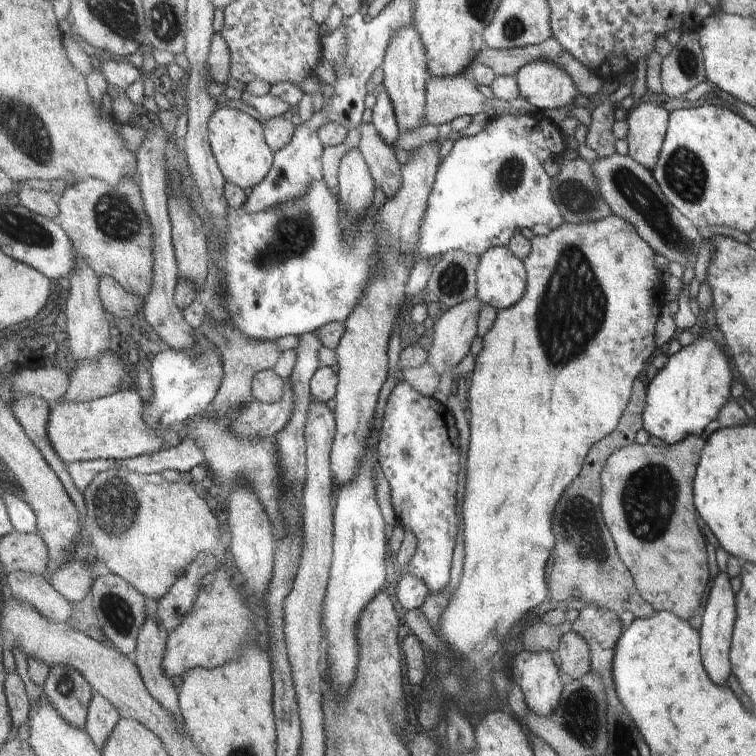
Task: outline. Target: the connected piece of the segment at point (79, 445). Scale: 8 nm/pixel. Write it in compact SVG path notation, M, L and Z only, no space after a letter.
M135 386L91 402L63 399L50 408L49 442L57 456L68 464L99 459L122 460L156 453L164 448L165 441L145 424L142 417L145 404Z

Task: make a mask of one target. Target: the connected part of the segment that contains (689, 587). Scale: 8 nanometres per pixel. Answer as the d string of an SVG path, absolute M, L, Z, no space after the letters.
M704 435L686 436L681 442L667 446L653 446L649 443L639 445L638 443L630 444L622 449L615 450L611 453L611 458L607 457L607 470L603 470L603 522L607 522L607 526L611 526L611 538L615 538L615 546L619 546L619 558L623 558L623 562L627 562L627 570L631 575L634 587L639 596L647 604L650 604L655 611L667 611L675 615L679 620L687 621L692 615L700 611L705 599L705 593L709 586L710 577L712 576L712 565L710 558L710 550L706 540L699 528L697 527L696 518L697 511L692 503L692 480L695 474L697 462L699 462L699 454L703 448Z

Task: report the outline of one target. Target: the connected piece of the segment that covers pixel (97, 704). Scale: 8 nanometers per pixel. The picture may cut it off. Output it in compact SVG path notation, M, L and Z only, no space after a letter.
M94 692L94 698L91 700L88 710L86 728L100 751L122 717L112 702L109 702L103 694Z

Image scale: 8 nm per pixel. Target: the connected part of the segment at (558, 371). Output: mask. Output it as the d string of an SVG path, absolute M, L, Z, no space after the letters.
M613 213L609 214L609 216L605 216L605 218L601 218L601 220L595 220L595 222L584 222L581 224L571 224L566 223L563 221L563 226L559 226L557 230L553 230L549 236L537 236L532 235L531 244L533 244L532 253L527 256L525 260L523 260L526 270L527 270L527 290L525 290L525 296L521 298L521 302L519 304L515 304L515 306L512 306L508 309L498 310L499 314L497 314L497 320L495 320L495 324L493 324L493 330L491 332L487 332L487 336L485 336L483 341L483 350L481 350L481 354L479 354L478 357L475 358L475 366L473 368L473 374L472 377L469 378L470 380L470 389L468 392L468 404L470 407L470 432L471 432L471 448L469 448L469 472L467 472L467 490L464 490L464 498L463 498L463 515L464 515L464 559L463 559L463 567L462 567L462 576L460 579L460 584L458 588L453 592L453 597L451 598L451 601L449 602L449 606L446 607L445 611L440 617L439 621L439 627L437 634L441 635L441 638L443 638L443 642L445 644L448 644L450 646L449 652L453 652L453 656L449 656L449 654L439 654L436 655L437 662L433 664L433 668L430 667L433 671L433 679L432 685L423 690L422 695L418 697L416 702L425 702L425 710L423 710L423 716L421 716L421 722L423 722L423 726L425 728L429 728L429 724L431 726L435 726L432 728L432 730L435 730L435 728L439 728L441 724L445 726L445 716L447 710L447 706L445 706L445 702L443 702L443 706L441 706L441 700L445 698L445 692L449 692L449 696L447 698L451 698L451 694L453 694L453 698L467 698L467 696L475 696L475 698L482 698L485 699L485 696L490 696L494 693L494 685L491 680L491 672L494 672L495 670L506 670L507 669L507 662L508 657L511 654L510 646L515 641L515 626L516 624L523 618L523 615L529 612L529 610L540 610L542 607L546 606L547 603L550 601L551 598L551 590L550 586L547 582L547 578L545 578L545 566L547 566L547 560L552 556L552 550L555 550L555 536L553 536L553 532L551 532L551 518L554 520L553 516L553 510L557 508L557 505L559 504L559 500L563 498L563 492L565 492L565 489L567 486L571 484L571 482L574 481L574 478L578 477L578 474L582 470L582 465L585 464L585 458L586 454L590 450L590 446L593 446L596 442L599 442L602 440L603 437L606 437L610 432L613 432L615 430L615 427L618 425L618 421L621 420L622 414L625 412L626 404L628 403L629 397L630 397L630 390L631 385L633 384L633 381L637 379L637 374L641 372L643 368L643 364L648 361L648 359L651 359L657 352L657 348L655 346L655 333L654 333L654 324L657 322L657 316L659 316L659 308L665 304L665 301L663 299L664 296L664 282L659 280L659 276L657 276L657 272L655 272L655 266L653 266L653 256L655 256L655 252L653 252L653 249L646 243L639 238L639 235L633 230L633 227L631 224L627 224L625 220L622 218L619 218L617 215L614 215Z

